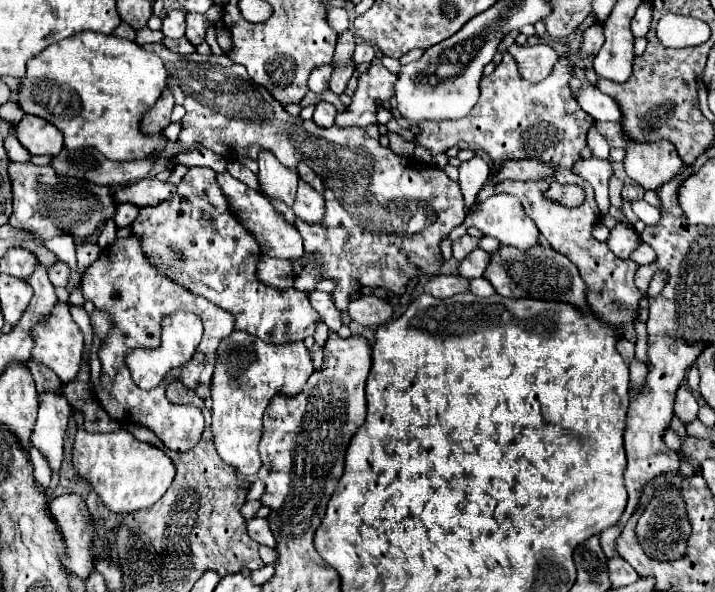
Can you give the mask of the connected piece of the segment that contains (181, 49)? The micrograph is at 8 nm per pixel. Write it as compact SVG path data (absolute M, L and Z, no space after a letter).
M180 38L180 40L162 40L162 44L166 44L170 50L178 52L178 54L192 54L196 52L196 46L192 46L186 38Z

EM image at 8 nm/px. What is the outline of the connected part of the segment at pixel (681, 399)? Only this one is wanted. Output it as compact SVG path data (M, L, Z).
M682 386L676 394L676 402L674 402L674 414L682 420L682 422L692 422L696 420L696 414L698 414L698 402L696 398L692 396L692 392Z

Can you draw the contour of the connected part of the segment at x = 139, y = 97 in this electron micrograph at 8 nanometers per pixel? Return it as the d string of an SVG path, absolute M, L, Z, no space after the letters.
M80 32L58 44L50 44L50 48L28 60L26 74L20 78L16 102L26 114L52 122L64 134L66 148L96 148L110 160L142 160L154 152L160 136L142 134L140 120L144 112L150 110L160 98L164 86L166 68L154 52L148 52L136 42L112 34L106 36L98 32Z

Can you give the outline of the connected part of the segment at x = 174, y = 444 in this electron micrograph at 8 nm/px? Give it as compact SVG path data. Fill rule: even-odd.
M138 236L116 238L114 244L104 248L100 258L86 270L82 278L82 292L84 292L84 298L92 300L96 308L106 308L106 312L110 312L114 320L118 320L118 328L114 328L114 336L110 336L110 340L106 340L106 344L102 344L98 352L98 358L102 362L102 376L100 376L100 384L96 386L96 398L100 406L120 424L134 422L134 424L142 424L150 428L166 444L166 448L174 452L188 452L190 448L194 448L204 432L204 416L200 408L186 406L186 404L178 406L178 404L168 402L166 398L168 384L164 380L152 392L138 388L124 364L124 356L136 346L158 346L160 320L164 314L174 312L174 310L196 312L204 322L202 342L198 344L192 360L188 360L182 368L170 372L170 380L180 378L200 398L208 398L210 396L208 386L210 386L212 372L214 372L216 348L220 340L226 338L226 334L234 330L232 314L218 308L206 298L192 294L182 284L162 274L146 258Z

